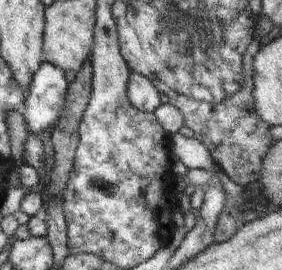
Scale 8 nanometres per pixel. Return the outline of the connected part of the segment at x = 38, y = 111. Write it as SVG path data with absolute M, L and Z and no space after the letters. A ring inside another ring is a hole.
M46 61L40 64L20 109L31 133L39 136L54 127L64 111L68 87L63 69Z

